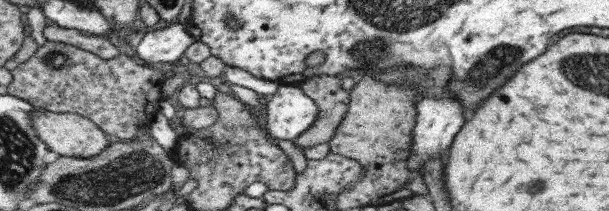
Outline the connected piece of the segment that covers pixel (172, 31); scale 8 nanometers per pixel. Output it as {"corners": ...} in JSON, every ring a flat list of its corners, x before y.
{"corners":[[177,23,147,32,138,43,136,54,145,61,145,65,184,61,183,53,197,41,188,32,188,27,187,23]]}

